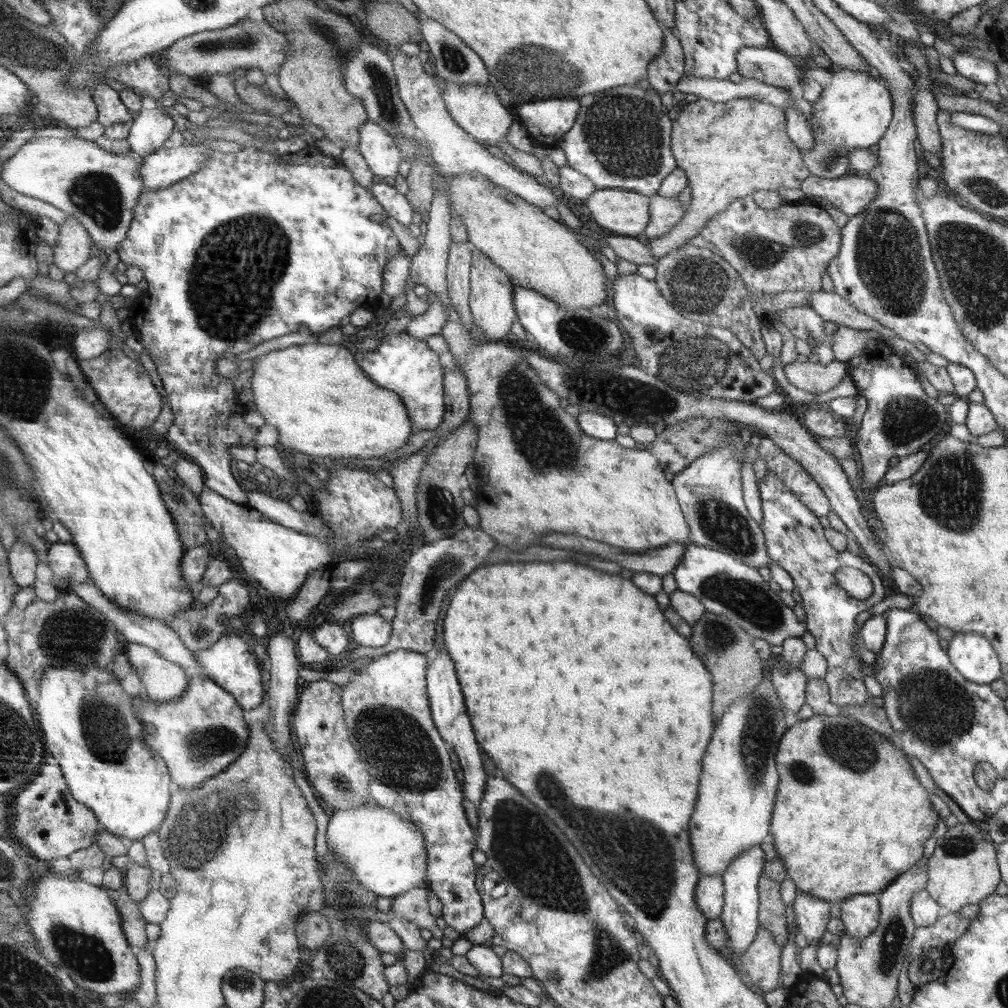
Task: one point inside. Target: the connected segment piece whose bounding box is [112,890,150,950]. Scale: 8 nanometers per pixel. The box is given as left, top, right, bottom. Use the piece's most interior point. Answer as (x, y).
(134, 923)

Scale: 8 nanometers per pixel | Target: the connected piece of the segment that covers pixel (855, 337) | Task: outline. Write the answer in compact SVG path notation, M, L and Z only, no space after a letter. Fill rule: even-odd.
M837 325L831 336L831 348L836 361L848 363L854 356L860 355L871 339L883 339L873 330L859 331L842 325Z

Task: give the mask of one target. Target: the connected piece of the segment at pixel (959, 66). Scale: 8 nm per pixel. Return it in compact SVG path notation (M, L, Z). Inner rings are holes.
M960 52L951 56L951 59L956 68L956 74L972 80L980 88L998 80L998 71L992 61Z

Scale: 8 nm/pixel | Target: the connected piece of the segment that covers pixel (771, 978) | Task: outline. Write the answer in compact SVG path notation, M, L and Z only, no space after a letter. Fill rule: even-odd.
M759 926L755 941L739 958L742 975L764 993L780 986L780 944L774 936L772 930Z

